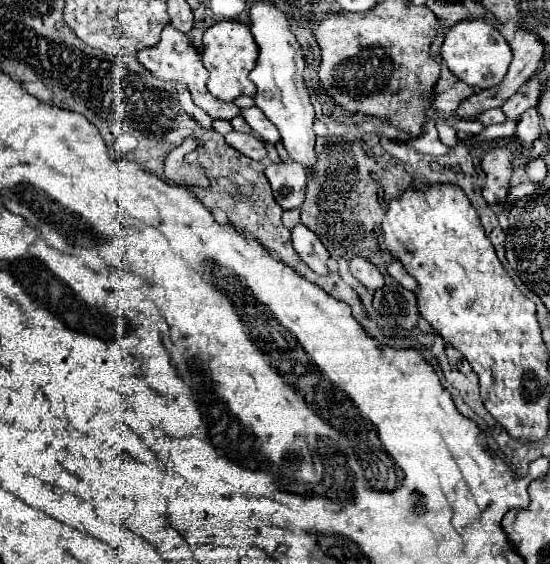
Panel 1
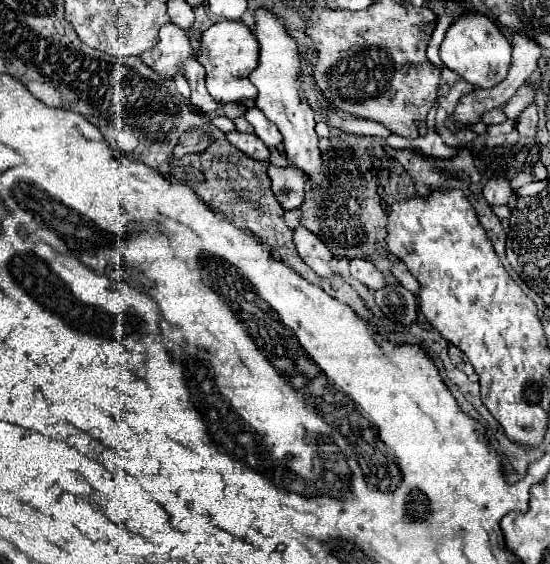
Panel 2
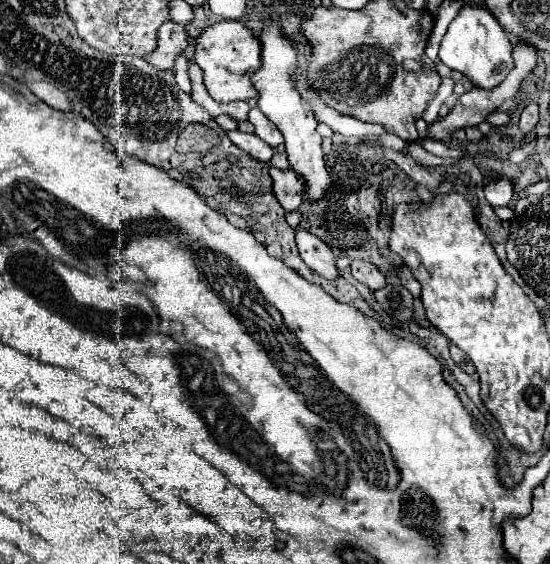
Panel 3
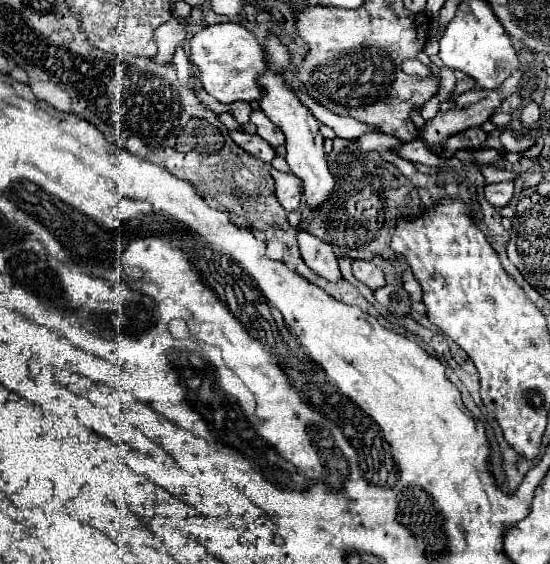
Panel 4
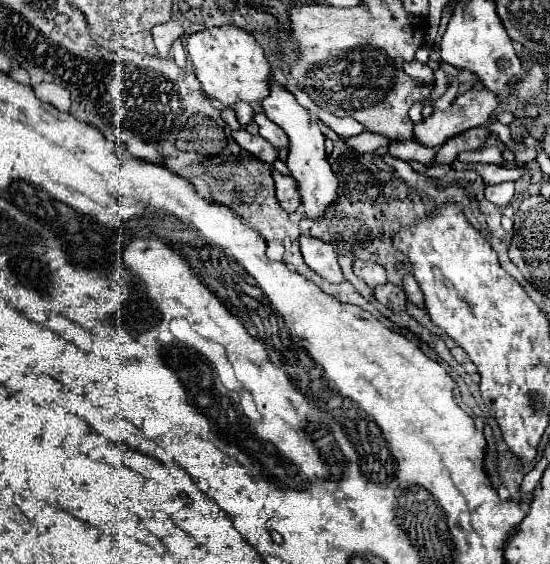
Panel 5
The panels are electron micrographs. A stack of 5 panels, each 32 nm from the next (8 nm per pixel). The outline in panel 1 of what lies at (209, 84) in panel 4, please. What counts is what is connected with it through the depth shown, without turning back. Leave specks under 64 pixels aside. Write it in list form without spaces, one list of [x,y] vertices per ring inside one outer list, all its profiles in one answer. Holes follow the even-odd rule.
[[[222,20],[222,22],[216,22],[214,26],[210,26],[204,32],[200,56],[202,56],[206,70],[210,72],[206,86],[214,98],[220,98],[222,102],[234,102],[238,96],[256,94],[256,86],[250,82],[248,74],[256,66],[258,44],[254,42],[252,32],[246,24],[242,24],[238,20]]]

